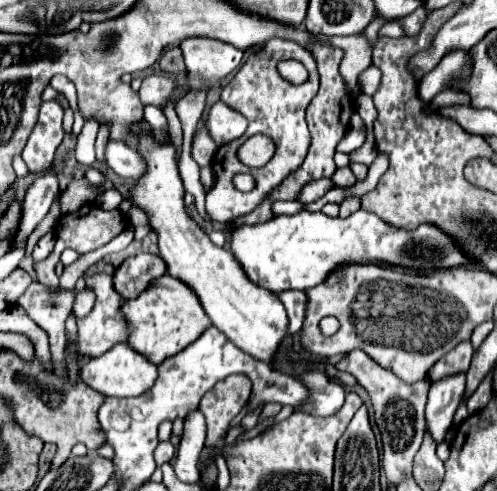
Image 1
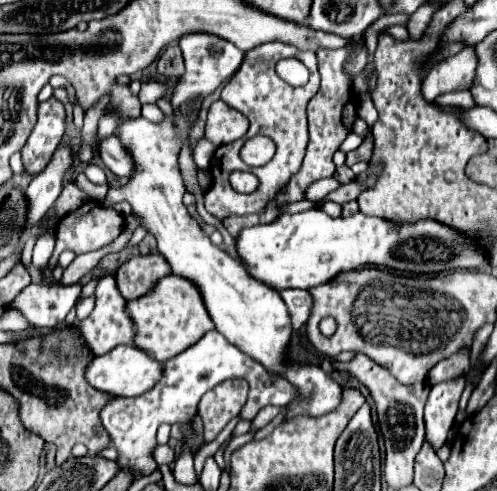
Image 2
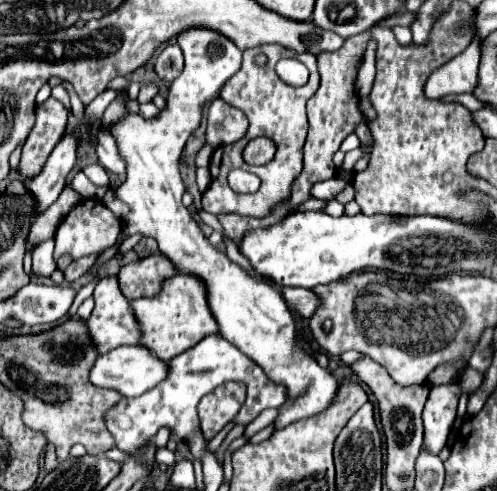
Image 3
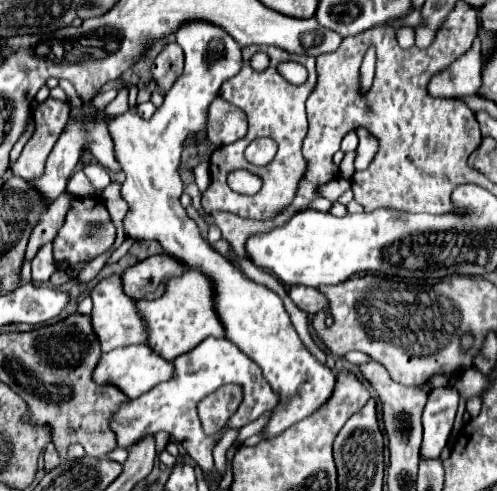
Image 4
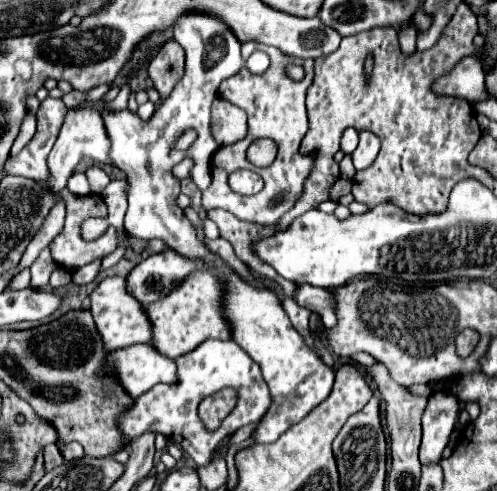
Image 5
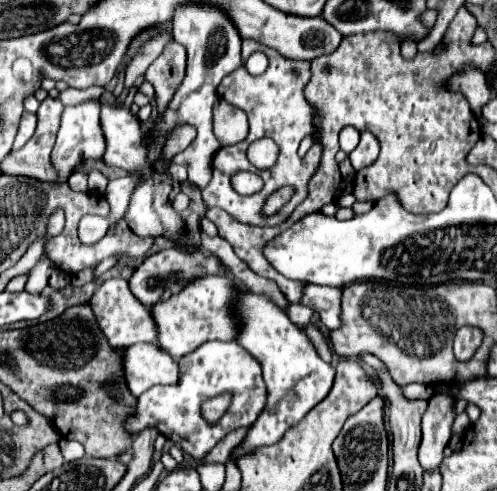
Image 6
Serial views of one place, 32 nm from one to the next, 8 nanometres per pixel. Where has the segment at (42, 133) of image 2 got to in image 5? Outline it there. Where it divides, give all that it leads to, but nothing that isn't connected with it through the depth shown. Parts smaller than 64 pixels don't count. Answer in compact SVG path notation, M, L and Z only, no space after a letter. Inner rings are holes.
M46 98L40 102L36 112L36 134L34 138L22 148L18 156L10 156L6 162L6 172L14 176L26 176L30 180L44 180L48 176L48 154L56 142L56 136L62 128L62 112L66 112L66 104L62 100Z

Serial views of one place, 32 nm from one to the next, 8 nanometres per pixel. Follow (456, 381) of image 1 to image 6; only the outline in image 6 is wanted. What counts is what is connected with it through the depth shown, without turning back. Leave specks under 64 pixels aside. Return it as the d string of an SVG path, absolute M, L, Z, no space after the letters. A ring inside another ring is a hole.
M436 394L428 400L428 408L422 416L422 444L420 444L420 452L418 452L418 458L420 458L420 464L424 470L432 470L432 468L438 468L444 454L442 450L446 448L448 440L450 440L450 430L452 430L452 422L456 418L456 412L454 412L454 400L450 396L444 396L444 394Z

